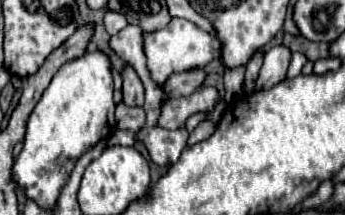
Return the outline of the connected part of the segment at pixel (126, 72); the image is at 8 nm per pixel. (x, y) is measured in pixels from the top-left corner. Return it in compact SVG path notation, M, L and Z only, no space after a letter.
M125 63L123 71L121 71L121 77L123 77L123 103L131 105L131 107L133 105L141 107L143 99L145 99L145 89L143 89L143 83L137 77L135 69L129 63Z

